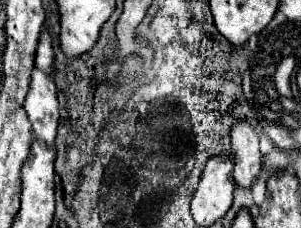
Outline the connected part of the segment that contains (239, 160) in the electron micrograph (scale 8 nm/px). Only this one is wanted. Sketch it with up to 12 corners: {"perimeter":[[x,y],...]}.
{"perimeter":[[248,121],[230,131],[234,181],[250,187],[262,167],[260,135]]}

